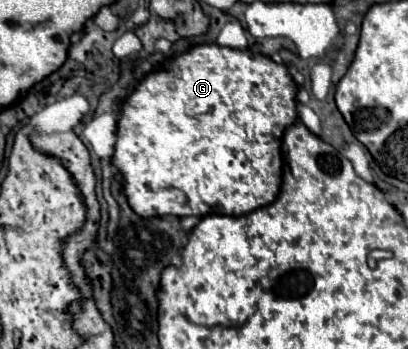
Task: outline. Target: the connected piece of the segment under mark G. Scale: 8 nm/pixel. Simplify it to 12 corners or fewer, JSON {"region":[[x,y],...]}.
{"region":[[197,45],[123,103],[141,217],[275,203],[285,63]]}

